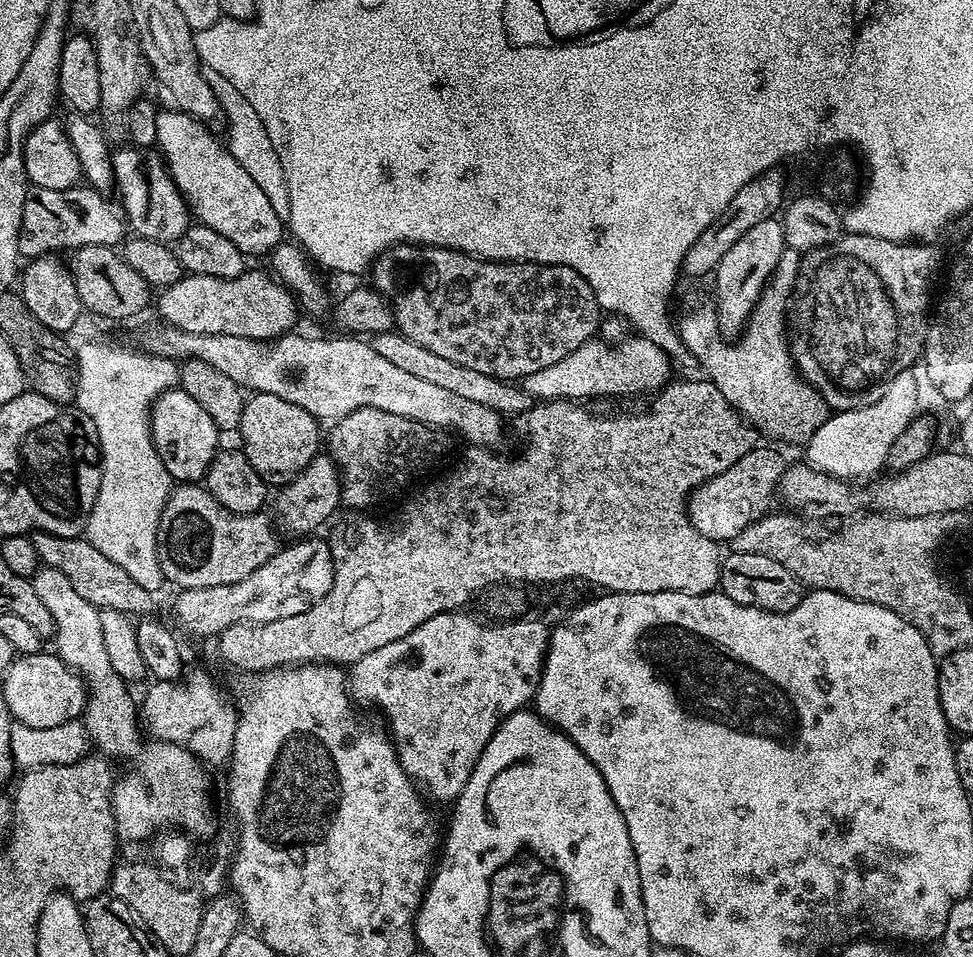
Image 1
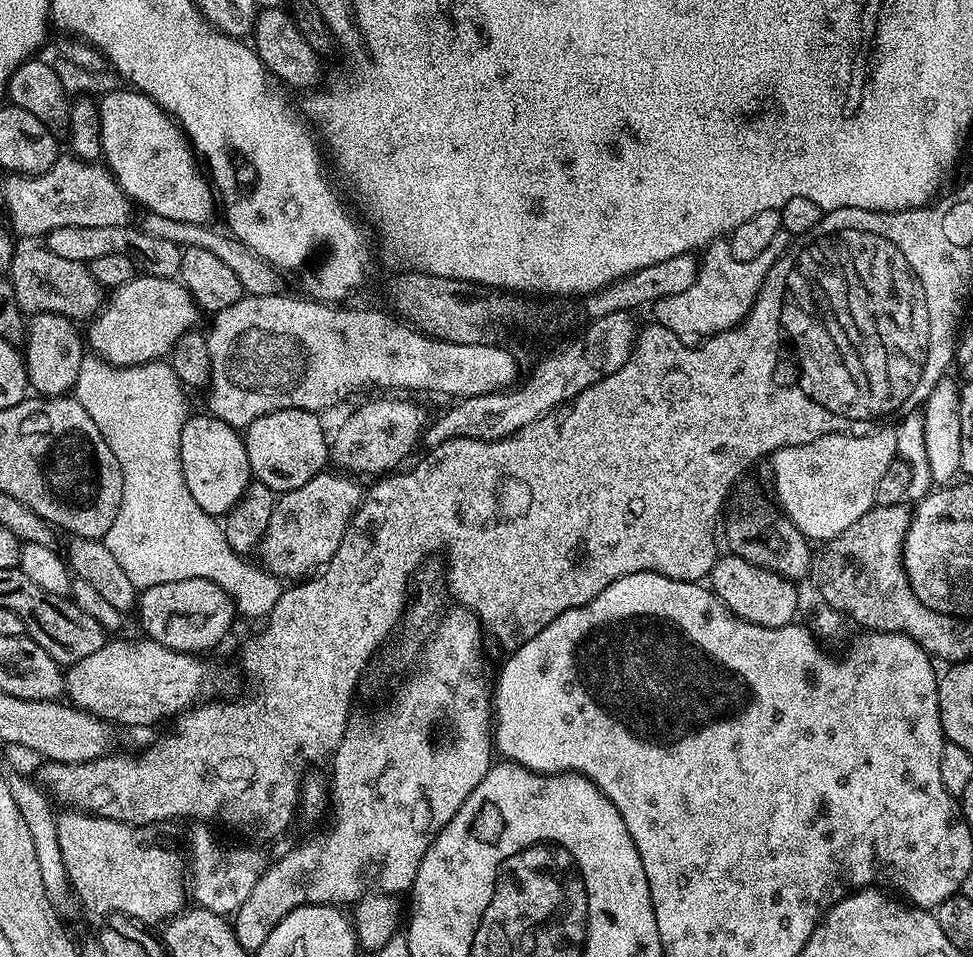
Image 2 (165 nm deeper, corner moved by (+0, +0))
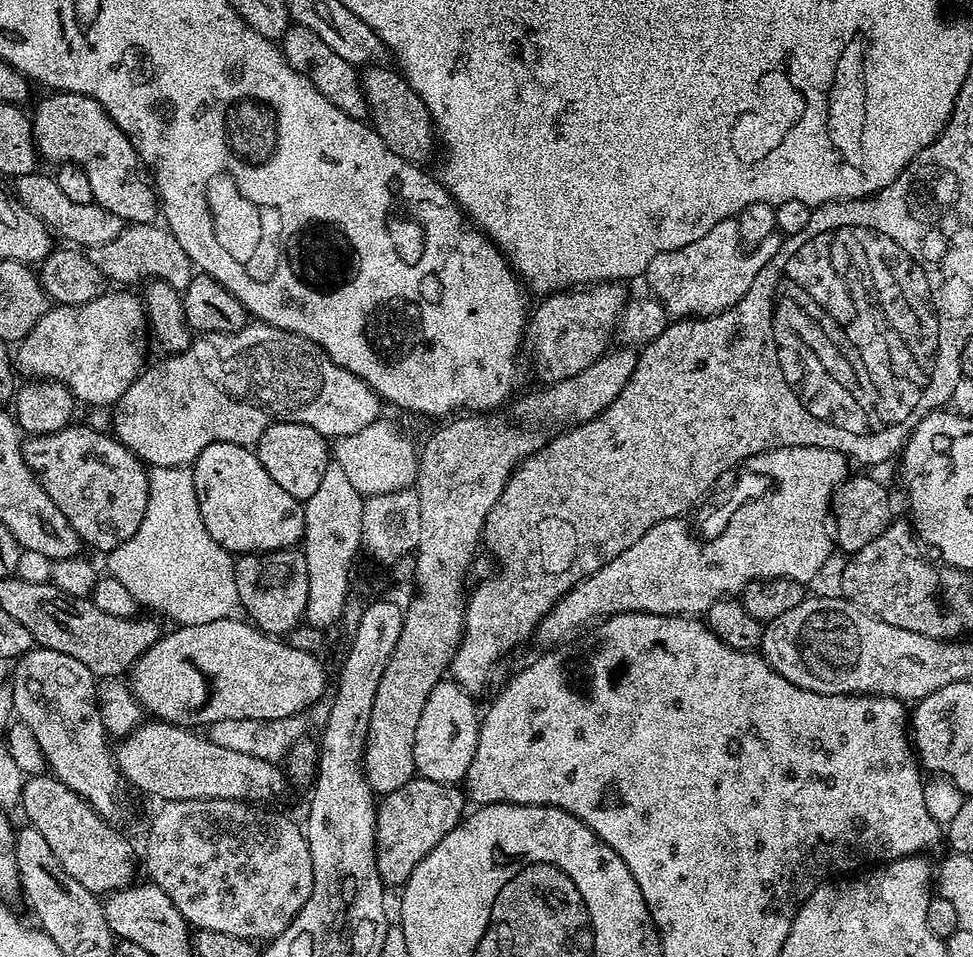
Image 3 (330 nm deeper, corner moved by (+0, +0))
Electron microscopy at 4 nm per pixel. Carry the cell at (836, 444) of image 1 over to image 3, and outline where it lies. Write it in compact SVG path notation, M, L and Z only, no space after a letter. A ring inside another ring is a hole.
M774 448L750 457L746 461L747 471L767 476L772 483L771 489L756 500L738 505L717 537L695 540L683 524L685 521L680 518L663 520L650 526L650 530L646 530L646 534L642 534L642 538L638 538L630 550L622 550L618 558L606 562L606 566L594 574L579 580L544 615L536 627L535 643L540 643L539 647L547 650L579 633L597 618L616 616L619 612L696 618L707 614L714 602L725 599L729 594L743 593L749 584L762 580L792 580L796 584L811 585L811 580L823 570L828 555L834 552L834 532L830 527L832 496L849 475L848 464L849 457L835 452L833 448Z

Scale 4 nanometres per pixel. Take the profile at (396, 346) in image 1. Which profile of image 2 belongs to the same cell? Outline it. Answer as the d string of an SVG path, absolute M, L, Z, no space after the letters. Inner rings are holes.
M153 212L141 215L141 217L140 222L138 222L138 228L141 232L145 232L146 235L165 240L166 242L174 242L180 245L181 249L197 248L198 250L210 250L210 254L222 258L222 262L226 262L226 266L230 266L230 270L236 275L238 282L242 282L247 295L274 296L281 291L279 280L281 277L277 275L272 265L261 260L259 256L255 256L251 250L245 248L243 244L237 242L231 235L225 234L223 231L221 231L222 233L215 232L212 226L208 224L178 222L174 218L162 218L162 214L154 214Z

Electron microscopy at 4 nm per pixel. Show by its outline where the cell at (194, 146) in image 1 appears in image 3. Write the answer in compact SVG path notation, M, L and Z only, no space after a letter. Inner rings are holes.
M53 91L31 113L32 133L41 157L53 160L53 165L76 164L86 170L86 178L90 178L90 186L94 189L94 201L110 210L110 214L118 214L129 225L155 224L158 220L158 193L147 179L140 177L138 157L130 138L110 118L110 114L94 98L83 96L77 92Z

